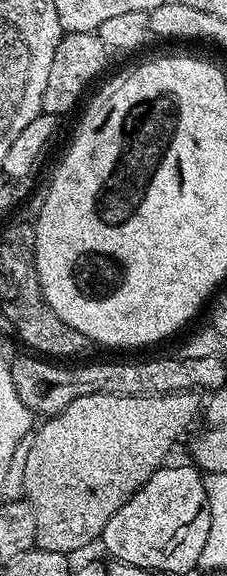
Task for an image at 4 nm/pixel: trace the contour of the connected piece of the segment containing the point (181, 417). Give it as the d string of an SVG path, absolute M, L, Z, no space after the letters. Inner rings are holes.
M172 392L171 394L159 394L158 396L120 396L119 394L87 394L86 397L75 398L71 406L58 416L50 416L44 421L45 424L41 429L38 427L32 433L29 440L29 449L27 450L27 466L23 466L23 489L24 499L28 500L31 510L35 510L35 538L37 539L36 547L43 550L55 550L66 554L74 554L80 548L85 548L89 543L100 541L103 530L111 518L115 518L115 510L119 510L129 499L135 495L138 488L142 488L155 474L158 468L166 463L165 455L172 450L177 444L177 439L185 432L185 427L192 422L203 408L203 400L197 392Z

